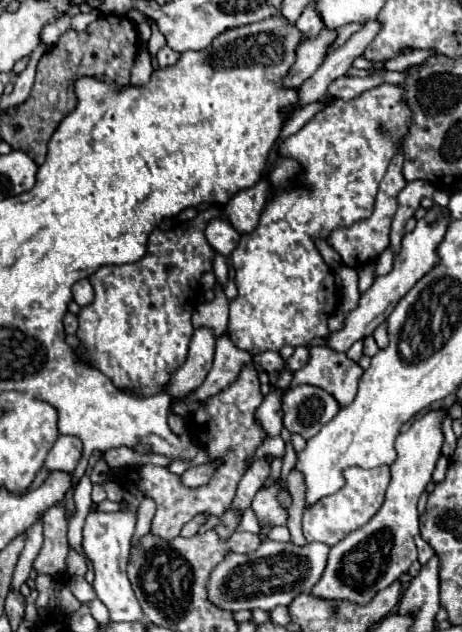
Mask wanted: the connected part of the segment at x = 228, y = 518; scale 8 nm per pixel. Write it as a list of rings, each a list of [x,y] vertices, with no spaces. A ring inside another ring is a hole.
[[[227,510],[227,512],[221,516],[221,522],[223,522],[223,526],[217,526],[215,530],[219,532],[219,536],[221,536],[221,538],[227,538],[229,534],[233,534],[233,532],[235,532],[235,528],[237,528],[239,520],[241,520],[241,516],[239,516],[237,512],[233,512],[233,510]]]

